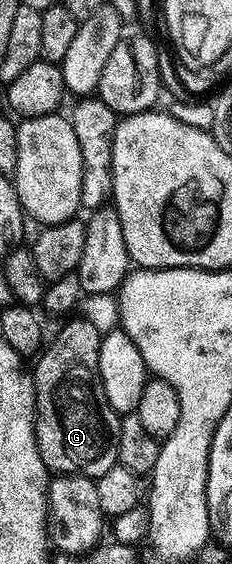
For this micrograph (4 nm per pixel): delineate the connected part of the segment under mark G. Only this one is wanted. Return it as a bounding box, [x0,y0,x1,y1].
[31,316,121,480]

